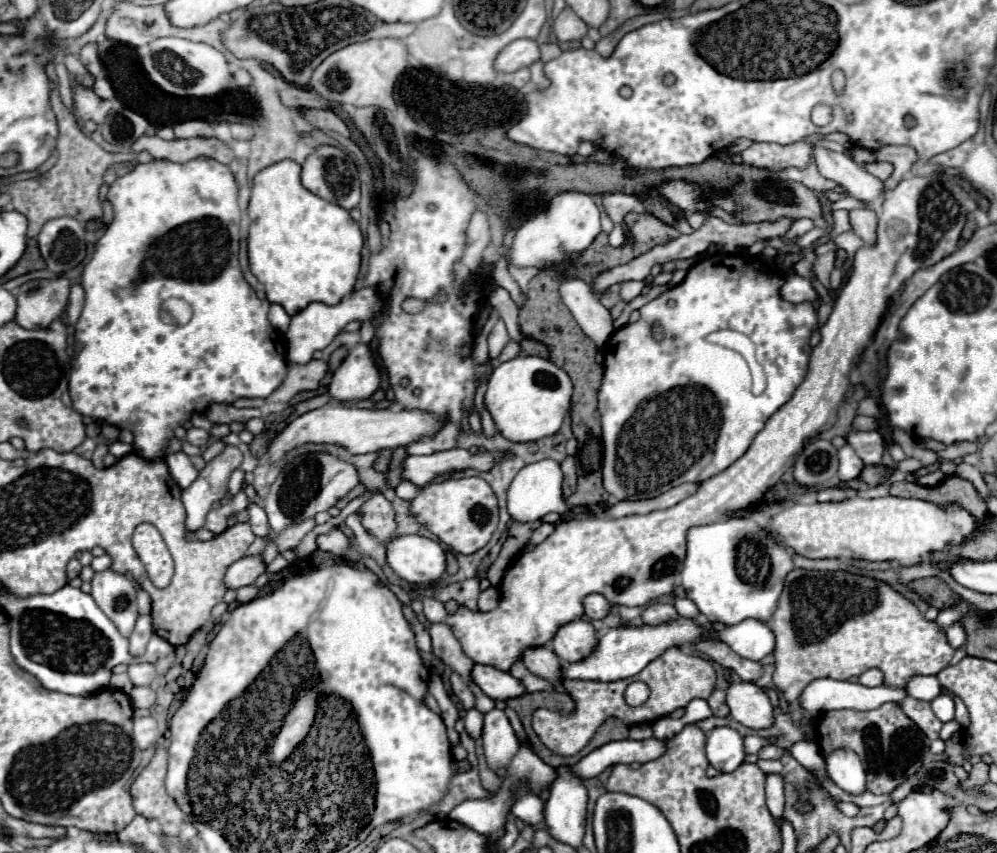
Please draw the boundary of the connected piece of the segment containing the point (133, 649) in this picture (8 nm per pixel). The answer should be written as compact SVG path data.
M142 615L138 621L136 621L136 627L134 627L134 633L130 635L130 653L134 657L140 657L144 655L146 651L146 645L152 637L152 619L150 615Z

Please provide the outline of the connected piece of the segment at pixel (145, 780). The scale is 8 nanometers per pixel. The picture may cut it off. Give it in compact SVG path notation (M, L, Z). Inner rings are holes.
M164 747L156 749L152 761L142 769L130 787L132 803L138 815L146 819L158 819L162 835L178 837L184 825L184 813L166 793L166 759L168 753Z

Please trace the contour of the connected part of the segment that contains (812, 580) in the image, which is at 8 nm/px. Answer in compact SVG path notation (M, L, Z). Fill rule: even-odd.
M790 571L782 599L778 603L778 611L772 615L768 625L776 637L774 685L788 701L788 713L796 725L804 723L800 695L806 685L816 679L830 677L846 681L848 677L858 677L868 669L880 669L884 673L886 687L906 689L914 675L938 675L950 665L956 653L956 649L946 639L946 631L940 629L936 621L924 619L920 609L910 599L900 595L884 581L852 575L848 571Z

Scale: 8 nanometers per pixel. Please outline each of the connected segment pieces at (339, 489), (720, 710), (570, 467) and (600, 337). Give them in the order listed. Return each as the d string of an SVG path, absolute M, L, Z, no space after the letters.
M308 453L298 465L286 465L278 479L272 483L270 493L264 497L264 511L268 515L274 535L280 535L284 529L302 523L306 517L328 511L342 497L346 497L358 485L358 473L354 465L342 463L336 457L324 453Z
M714 689L712 691L712 695L708 697L708 705L710 705L710 709L712 709L712 713L716 715L716 717L726 717L728 715L728 707L726 707L726 695L724 695L724 691L722 689Z
M566 457L562 461L562 473L564 473L564 497L570 497L576 489L576 461L574 461L574 457Z
M570 279L568 283L560 283L560 295L582 331L602 347L614 331L610 311L592 295L592 289L584 281Z

